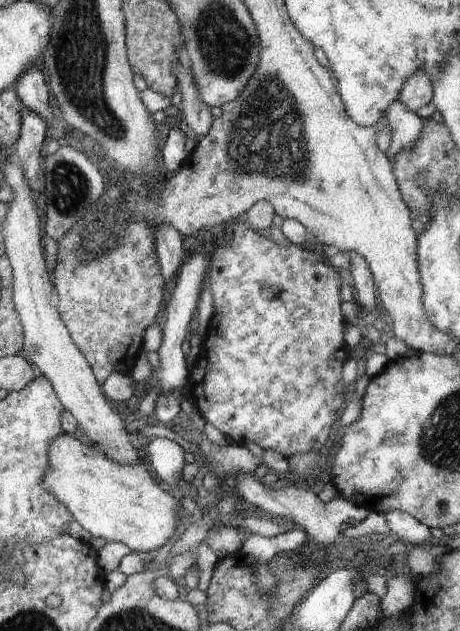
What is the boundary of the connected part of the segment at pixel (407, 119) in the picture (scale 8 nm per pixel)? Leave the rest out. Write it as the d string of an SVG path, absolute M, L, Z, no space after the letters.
M399 99L393 100L389 104L389 110L385 112L384 118L387 119L389 130L392 134L391 144L385 153L387 160L394 164L394 157L399 152L413 150L413 144L421 138L423 122L416 112L407 110L399 102Z

